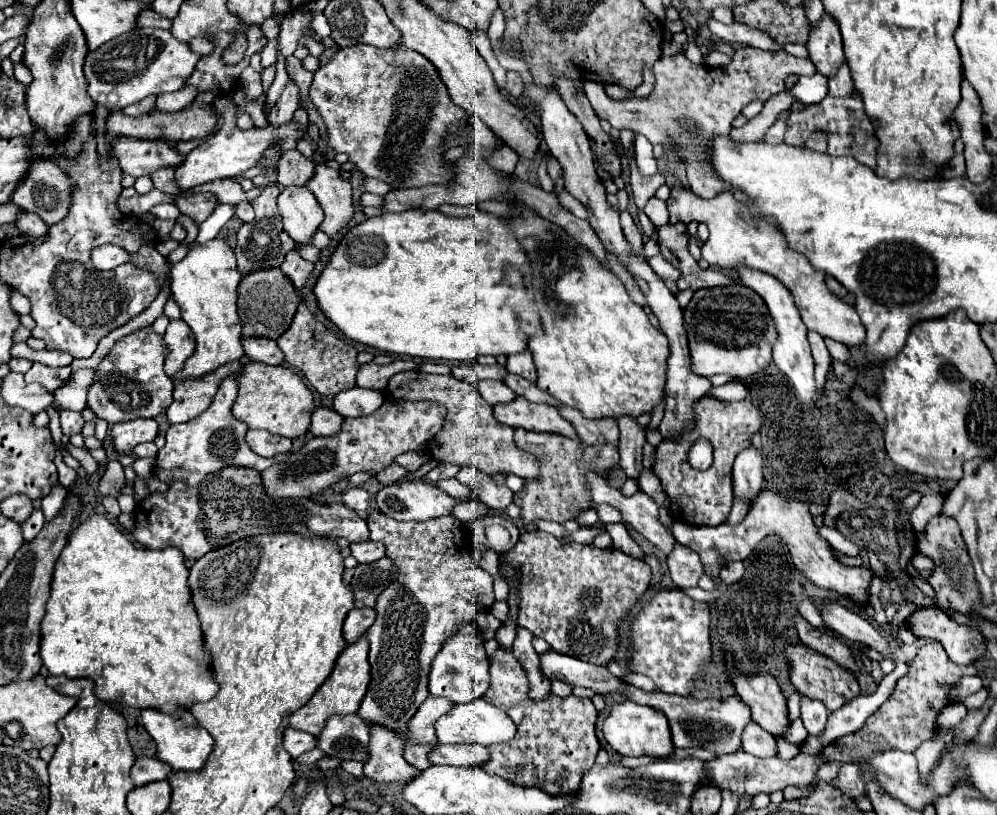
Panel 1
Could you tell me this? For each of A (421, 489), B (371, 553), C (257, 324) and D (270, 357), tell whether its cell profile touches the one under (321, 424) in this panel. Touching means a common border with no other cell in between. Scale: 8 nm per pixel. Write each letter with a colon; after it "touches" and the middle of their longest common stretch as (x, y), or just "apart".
A: apart
B: apart
C: apart
D: apart

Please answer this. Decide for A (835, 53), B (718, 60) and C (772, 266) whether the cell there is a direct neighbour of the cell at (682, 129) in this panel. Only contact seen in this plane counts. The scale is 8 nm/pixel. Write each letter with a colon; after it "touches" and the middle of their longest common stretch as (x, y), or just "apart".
A: touches (812, 63)
B: touches (717, 66)
C: touches (706, 197)

